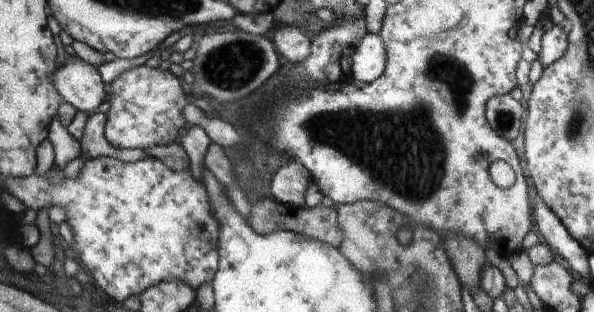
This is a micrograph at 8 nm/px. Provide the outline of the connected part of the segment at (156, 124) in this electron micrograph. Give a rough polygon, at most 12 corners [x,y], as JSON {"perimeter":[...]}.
{"perimeter":[[155,62],[111,83],[117,149],[178,142],[186,95]]}

